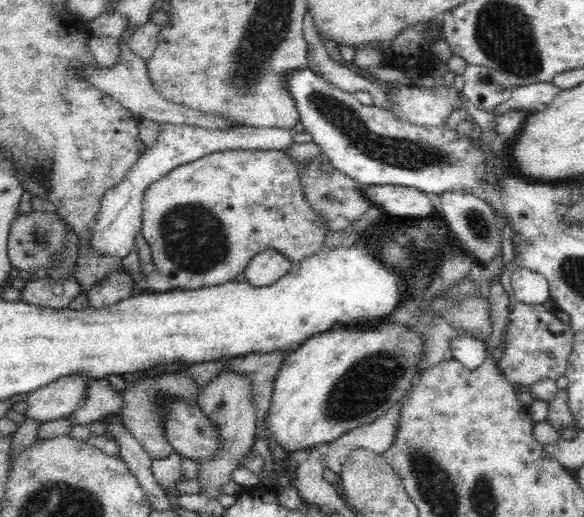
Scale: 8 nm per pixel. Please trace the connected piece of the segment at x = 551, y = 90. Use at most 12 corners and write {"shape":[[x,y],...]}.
{"shape":[[553,83],[514,87],[511,99],[497,105],[495,116],[523,109],[545,109],[560,91]]}

